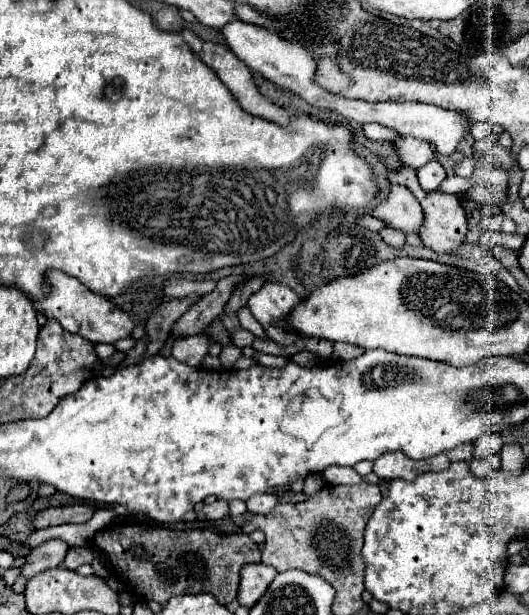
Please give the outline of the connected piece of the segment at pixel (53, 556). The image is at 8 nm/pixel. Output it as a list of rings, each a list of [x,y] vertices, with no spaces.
[[[47,540],[43,542],[41,546],[33,548],[27,556],[27,562],[25,566],[21,568],[23,576],[25,578],[31,578],[47,568],[57,568],[61,566],[63,558],[65,558],[65,552],[69,550],[69,544],[63,542],[63,540]]]

